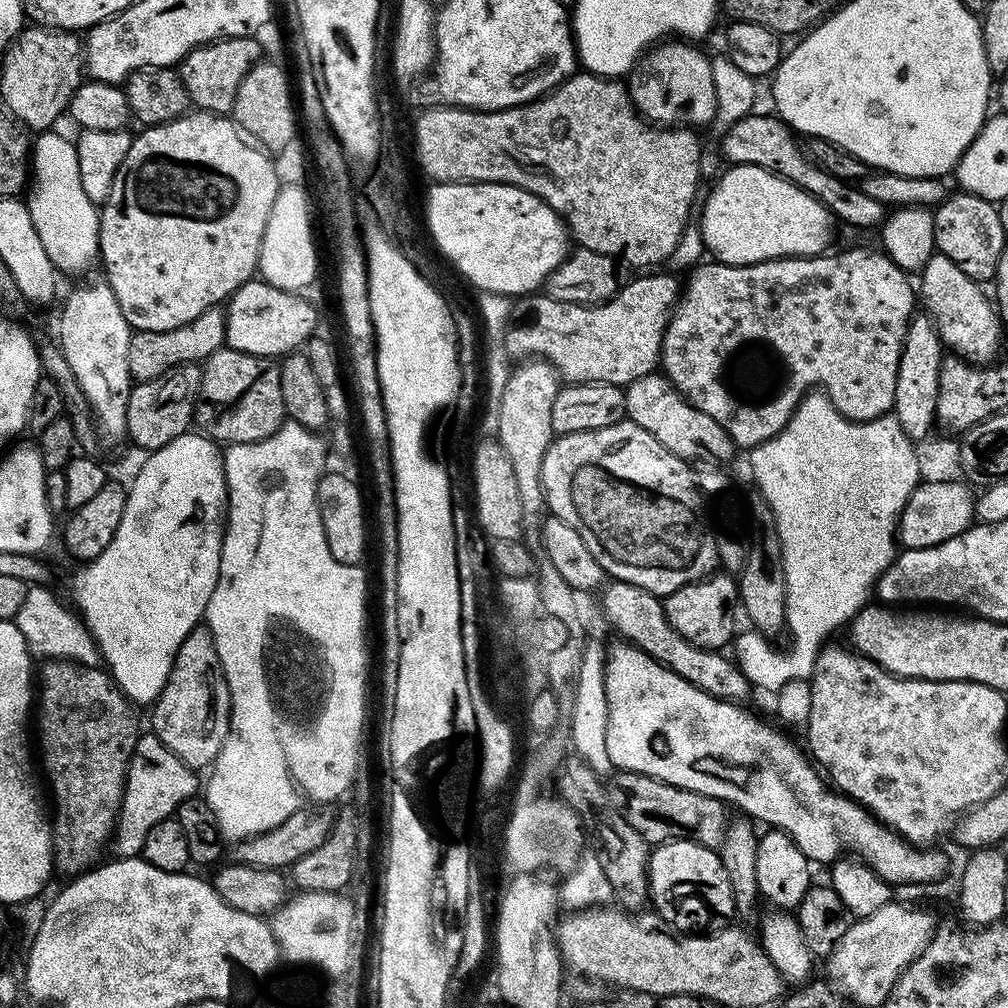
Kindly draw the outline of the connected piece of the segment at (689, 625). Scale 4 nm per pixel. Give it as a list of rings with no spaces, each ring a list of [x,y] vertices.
[[[713,574],[695,584],[687,584],[674,594],[663,597],[666,618],[690,642],[699,648],[724,650],[733,643],[736,628],[736,612],[738,616],[738,584],[731,575]]]

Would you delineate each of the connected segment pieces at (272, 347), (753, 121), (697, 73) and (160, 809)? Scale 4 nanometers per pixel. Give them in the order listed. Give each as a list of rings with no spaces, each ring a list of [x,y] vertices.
[[[263,278],[247,280],[238,291],[232,293],[226,301],[226,315],[228,325],[224,335],[224,343],[229,348],[238,350],[242,354],[267,356],[269,358],[283,358],[297,350],[303,349],[308,341],[313,339],[316,328],[316,308],[308,300],[303,300],[303,295],[287,292],[275,288]]]
[[[751,112],[736,121],[721,137],[721,157],[725,161],[727,159],[727,163],[732,166],[758,165],[776,175],[786,177],[792,184],[804,188],[813,197],[823,202],[837,221],[842,220],[858,228],[870,228],[874,225],[877,227],[885,221],[886,206],[884,204],[875,202],[857,185],[847,184],[843,180],[834,178],[833,175],[826,174],[817,164],[808,159],[803,147],[798,146],[797,137],[791,128],[777,115],[771,115]]]
[[[660,42],[643,53],[626,80],[628,97],[645,121],[657,126],[687,126],[693,130],[711,125],[715,118],[712,61],[692,42]]]
[[[148,730],[146,734],[137,735],[136,745],[128,763],[128,773],[124,783],[124,801],[120,803],[120,815],[114,833],[115,855],[140,856],[144,851],[146,834],[150,834],[150,826],[175,817],[178,806],[190,797],[197,795],[197,773],[188,764],[183,764],[155,732]]]

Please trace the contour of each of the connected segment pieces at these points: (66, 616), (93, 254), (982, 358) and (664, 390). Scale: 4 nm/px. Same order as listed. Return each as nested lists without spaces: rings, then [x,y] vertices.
[[[29,585],[26,599],[14,621],[27,643],[29,653],[41,660],[65,659],[88,668],[97,667],[100,651],[84,621],[73,609],[68,610],[47,588],[45,585]]]
[[[56,130],[39,133],[31,145],[30,187],[26,192],[26,203],[30,210],[30,222],[34,222],[34,230],[38,230],[38,238],[42,238],[42,246],[46,249],[46,254],[50,254],[50,262],[56,267],[57,273],[80,272],[87,264],[97,263],[100,250],[100,214],[97,205],[86,198],[86,190],[82,190],[75,143],[59,136]]]
[[[935,254],[926,262],[924,269],[919,273],[918,296],[928,309],[927,315],[934,321],[943,347],[951,350],[961,360],[977,366],[987,366],[1001,355],[1000,352],[1000,327],[1002,321],[997,308],[983,292],[981,285],[971,280],[950,258]]]
[[[663,374],[643,376],[627,385],[626,406],[627,419],[642,426],[642,430],[654,434],[654,438],[658,438],[658,442],[662,442],[662,446],[666,446],[666,450],[670,450],[670,454],[678,458],[695,461],[696,448],[713,456],[716,459],[713,461],[716,462],[724,462],[720,460],[728,460],[734,453],[734,445],[726,430],[722,430],[722,426],[718,426],[718,422],[714,422],[710,414],[702,414],[702,410],[692,405]]]

